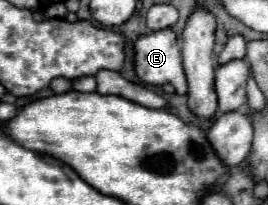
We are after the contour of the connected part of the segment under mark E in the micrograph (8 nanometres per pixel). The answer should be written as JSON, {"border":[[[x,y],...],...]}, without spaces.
{"border":[[[165,28],[139,36],[135,42],[135,74],[143,84],[173,84],[179,96],[187,94],[187,80],[181,66],[181,50],[173,30]]]}

